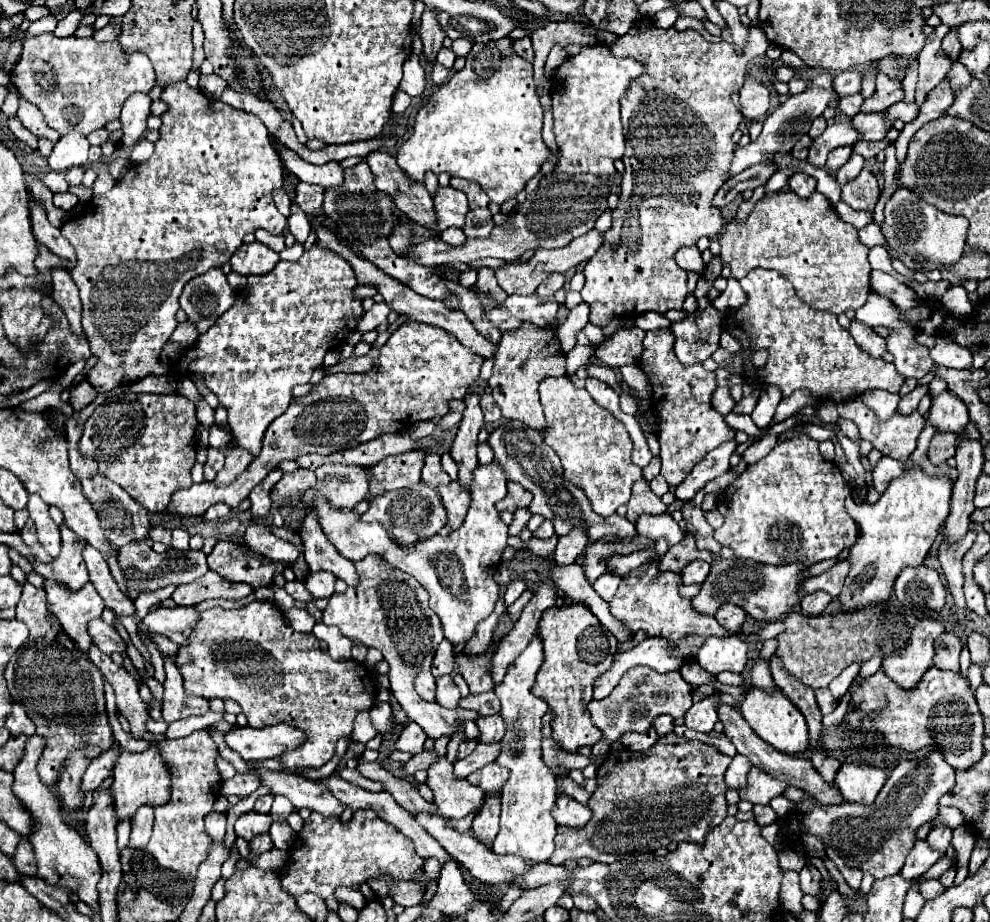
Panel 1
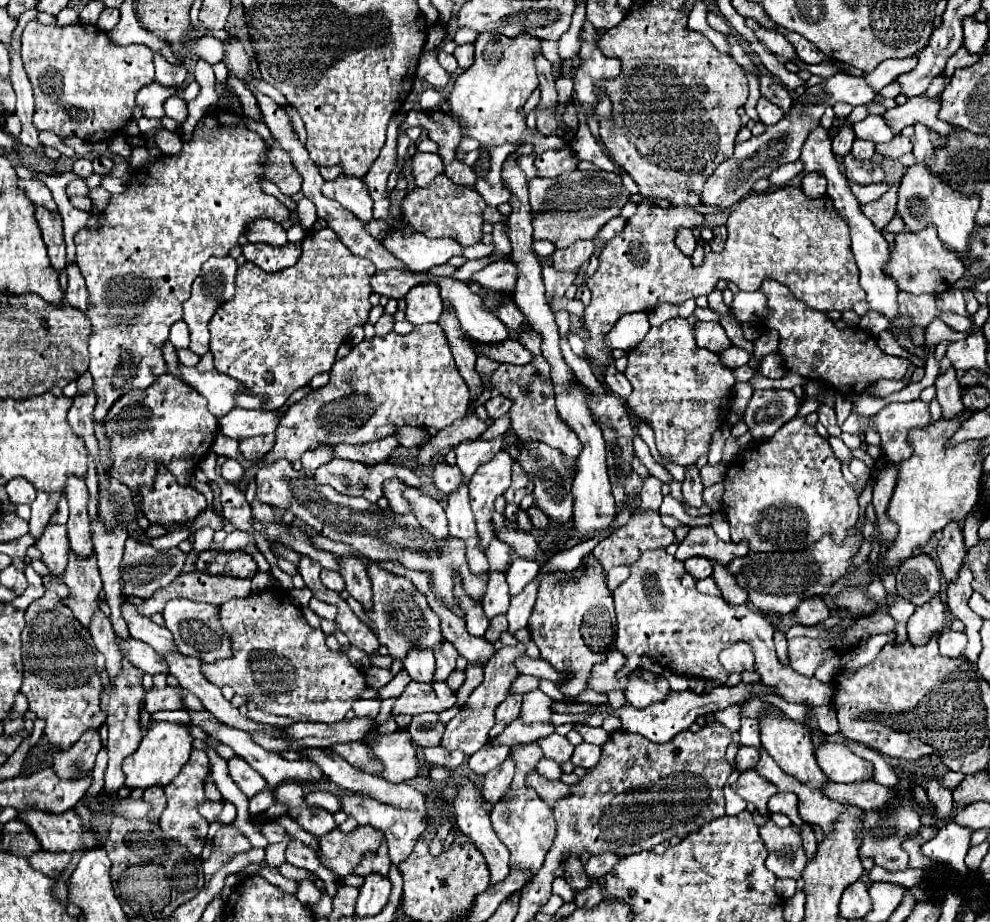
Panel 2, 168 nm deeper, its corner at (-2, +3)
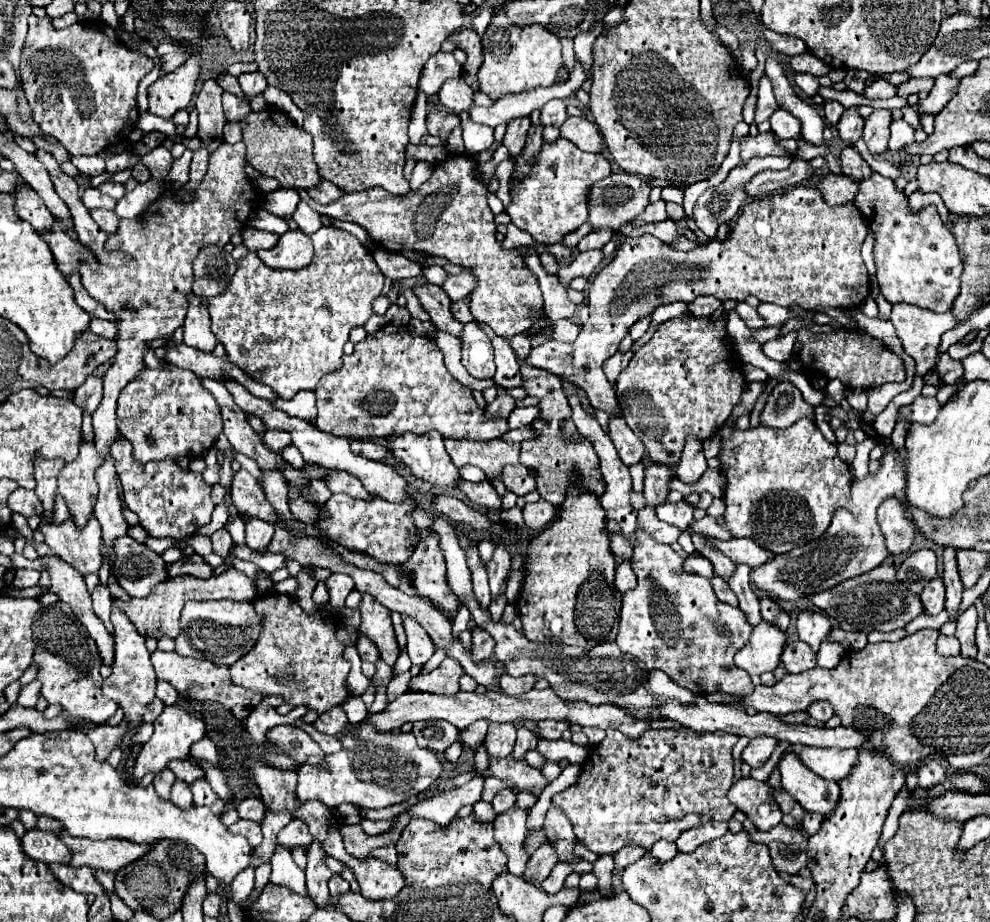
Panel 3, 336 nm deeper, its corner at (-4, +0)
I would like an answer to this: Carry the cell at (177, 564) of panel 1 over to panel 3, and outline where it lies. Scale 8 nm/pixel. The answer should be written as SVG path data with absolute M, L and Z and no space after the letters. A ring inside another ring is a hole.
M123 536L121 540L117 540L115 552L117 582L129 596L145 598L161 580L167 580L165 560L131 536Z

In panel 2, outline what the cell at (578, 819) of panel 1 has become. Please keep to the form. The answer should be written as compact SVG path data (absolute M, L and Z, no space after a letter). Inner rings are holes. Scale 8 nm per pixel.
M529 773L527 785L531 785L531 789L535 789L539 793L539 797L543 797L543 801L547 801L549 805L553 805L559 799L569 797L569 785L565 785L561 781L551 781L539 773Z

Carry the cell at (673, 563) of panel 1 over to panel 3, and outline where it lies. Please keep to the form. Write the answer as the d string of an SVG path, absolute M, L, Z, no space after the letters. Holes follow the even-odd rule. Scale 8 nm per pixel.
M709 538L707 542L709 542L709 546L721 550L725 556L729 556L735 564L747 564L749 568L757 568L775 556L775 554L763 550L761 546L757 546L749 538L731 538L727 542Z

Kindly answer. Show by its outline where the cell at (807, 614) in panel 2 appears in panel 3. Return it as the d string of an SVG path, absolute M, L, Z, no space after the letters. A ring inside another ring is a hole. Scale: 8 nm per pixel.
M803 610L797 616L797 634L799 640L807 642L815 652L819 650L819 644L825 640L827 632L831 630L831 622L825 614Z

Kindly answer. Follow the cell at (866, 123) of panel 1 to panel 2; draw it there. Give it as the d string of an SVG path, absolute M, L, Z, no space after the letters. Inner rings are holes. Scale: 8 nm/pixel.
M927 95L911 97L905 105L897 107L897 109L889 109L883 117L887 119L887 123L891 125L891 129L895 133L899 133L907 125L921 123L927 129L937 131L939 135L949 135L951 133L951 125L947 125L947 123L937 119L939 99L941 99L939 95L937 97L927 97Z

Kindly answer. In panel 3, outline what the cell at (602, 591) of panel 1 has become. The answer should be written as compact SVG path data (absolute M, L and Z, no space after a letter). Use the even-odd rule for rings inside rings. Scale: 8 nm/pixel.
M627 560L617 566L615 582L613 582L613 584L615 584L615 588L617 588L619 592L627 592L627 590L635 588L637 578L635 578L635 572L633 572L633 568L631 568L631 564L629 564Z

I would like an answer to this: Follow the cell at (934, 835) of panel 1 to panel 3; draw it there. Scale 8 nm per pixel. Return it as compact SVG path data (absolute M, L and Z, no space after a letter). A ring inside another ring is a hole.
M931 760L927 764L923 764L919 770L917 770L917 776L919 776L919 786L921 788L933 788L937 784L943 784L947 780L947 774L945 774L945 768Z

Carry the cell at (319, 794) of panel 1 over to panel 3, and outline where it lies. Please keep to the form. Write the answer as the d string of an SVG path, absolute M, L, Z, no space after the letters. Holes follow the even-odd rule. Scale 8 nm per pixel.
M475 776L471 782L459 788L447 790L443 794L437 794L433 798L427 798L411 806L405 814L409 814L411 818L433 818L433 822L437 822L439 826L447 826L455 818L461 806L479 802L481 790L483 790L483 778Z

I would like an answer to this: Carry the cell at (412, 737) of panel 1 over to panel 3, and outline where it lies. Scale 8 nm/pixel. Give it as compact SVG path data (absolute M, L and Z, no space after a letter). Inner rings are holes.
M419 720L413 722L413 734L417 744L431 748L433 752L445 752L457 738L457 728L447 720Z

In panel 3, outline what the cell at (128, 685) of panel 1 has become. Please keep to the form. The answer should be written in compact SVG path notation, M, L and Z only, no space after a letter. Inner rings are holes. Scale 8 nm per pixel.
M99 586L95 588L95 592L91 594L93 596L93 612L103 620L105 628L113 634L113 624L109 622L109 614L111 614L111 594L105 586Z

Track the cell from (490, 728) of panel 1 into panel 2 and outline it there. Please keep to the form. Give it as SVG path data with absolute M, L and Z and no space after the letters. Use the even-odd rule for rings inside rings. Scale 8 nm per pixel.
M509 693L503 701L503 705L497 707L497 723L513 723L517 717L519 717L519 711L521 711L521 703L523 703L523 695L517 695L517 693Z

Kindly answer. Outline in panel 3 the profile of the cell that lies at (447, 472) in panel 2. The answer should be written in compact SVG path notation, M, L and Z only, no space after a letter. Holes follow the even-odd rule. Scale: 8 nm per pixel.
M459 480L457 482L457 488L475 504L479 506L485 506L489 510L499 510L501 508L501 500L495 492L495 488L485 480L485 482L467 482L467 480Z

